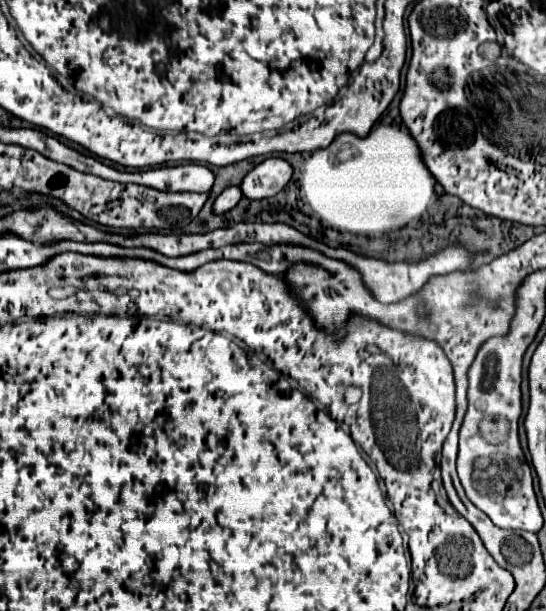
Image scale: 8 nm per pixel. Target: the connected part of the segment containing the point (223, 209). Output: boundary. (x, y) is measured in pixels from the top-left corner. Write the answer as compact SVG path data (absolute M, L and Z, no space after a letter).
M232 186L232 188L226 188L218 198L216 202L212 204L212 212L214 214L226 214L228 210L232 210L238 202L240 202L242 194L240 194L240 188L238 186Z

